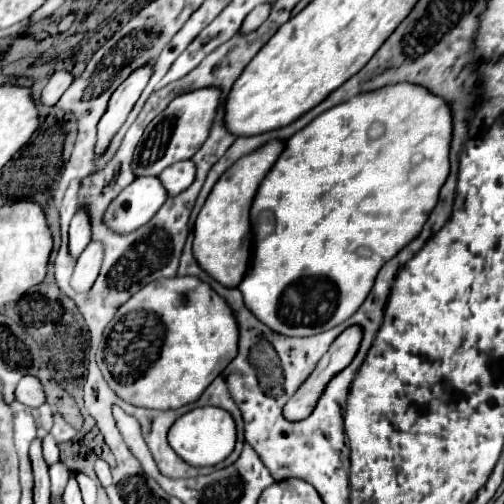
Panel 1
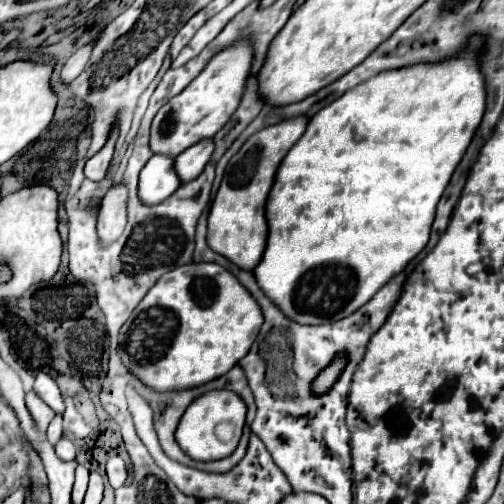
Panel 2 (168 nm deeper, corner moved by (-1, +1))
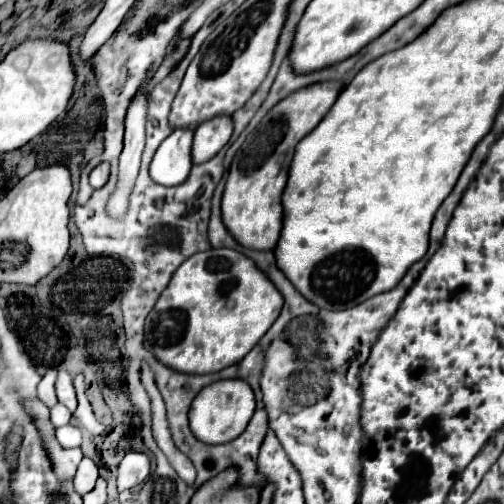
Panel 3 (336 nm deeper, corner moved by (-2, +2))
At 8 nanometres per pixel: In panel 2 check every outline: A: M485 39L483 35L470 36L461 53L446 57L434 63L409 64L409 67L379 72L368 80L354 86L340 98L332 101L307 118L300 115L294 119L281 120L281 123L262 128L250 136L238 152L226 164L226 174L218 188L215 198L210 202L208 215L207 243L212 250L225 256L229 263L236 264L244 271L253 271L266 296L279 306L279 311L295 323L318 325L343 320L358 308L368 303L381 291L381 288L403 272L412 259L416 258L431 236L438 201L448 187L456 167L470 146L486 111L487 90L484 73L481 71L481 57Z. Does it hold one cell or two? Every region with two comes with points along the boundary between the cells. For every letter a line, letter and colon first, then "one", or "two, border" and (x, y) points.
A: two, border (308, 118), (303, 134), (281, 160), (269, 189), (265, 204), (266, 245), (253, 270)

